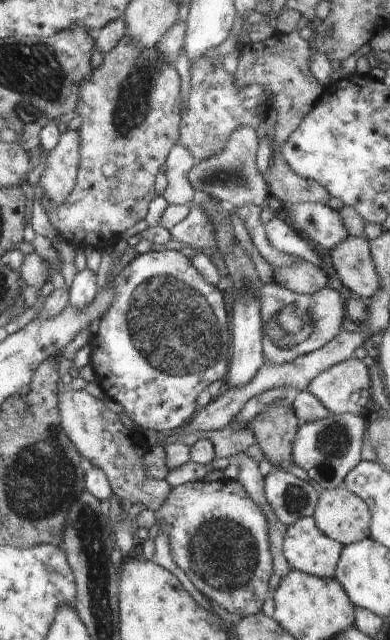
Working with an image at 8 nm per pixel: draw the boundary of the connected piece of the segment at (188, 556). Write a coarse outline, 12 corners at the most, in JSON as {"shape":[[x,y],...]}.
{"shape":[[238,480],[175,487],[173,562],[227,615],[271,593],[268,526]]}

